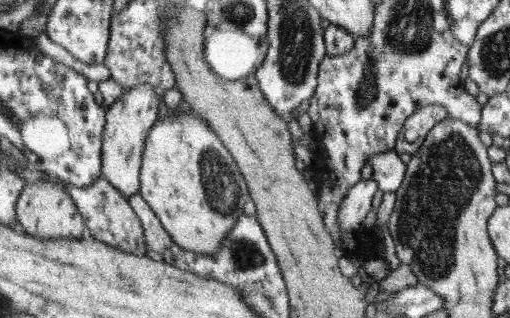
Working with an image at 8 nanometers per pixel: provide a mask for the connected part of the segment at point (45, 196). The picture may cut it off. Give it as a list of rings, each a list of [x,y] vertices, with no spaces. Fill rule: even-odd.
[[[50,176],[47,181],[36,184],[26,184],[21,190],[16,204],[16,218],[19,228],[29,236],[39,240],[55,240],[55,238],[69,238],[79,240],[84,238],[87,230],[86,223],[79,212],[78,206],[67,192],[67,186],[62,186],[61,180]]]

